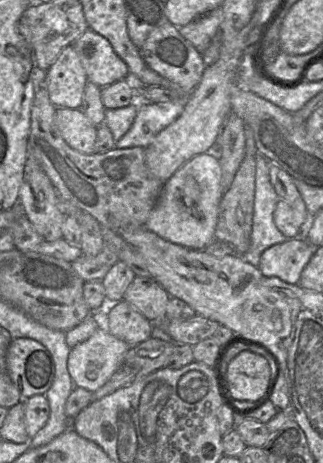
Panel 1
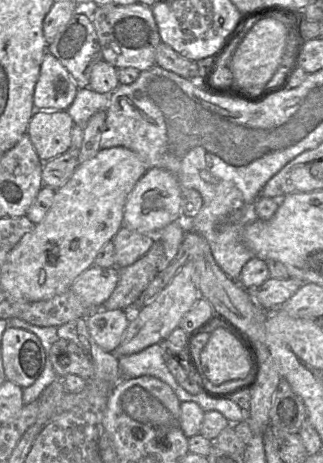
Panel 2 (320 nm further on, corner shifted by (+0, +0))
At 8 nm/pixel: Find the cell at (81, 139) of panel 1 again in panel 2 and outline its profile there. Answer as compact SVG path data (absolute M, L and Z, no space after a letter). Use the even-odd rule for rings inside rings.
M33 106L27 134L41 161L48 161L71 146L73 119L66 110L39 110Z

